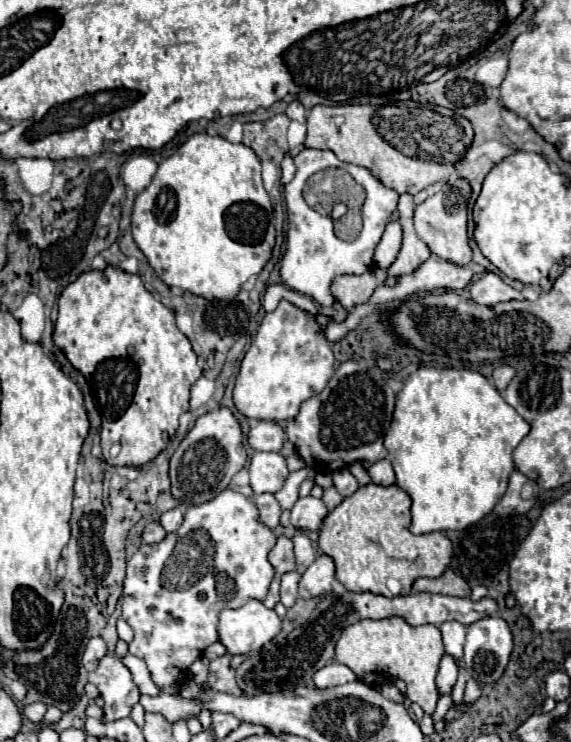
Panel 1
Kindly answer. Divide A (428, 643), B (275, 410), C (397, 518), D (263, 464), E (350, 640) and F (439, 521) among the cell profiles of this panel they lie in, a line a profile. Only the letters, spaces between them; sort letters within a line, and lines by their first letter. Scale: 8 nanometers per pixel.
A E
B
C
D
F

